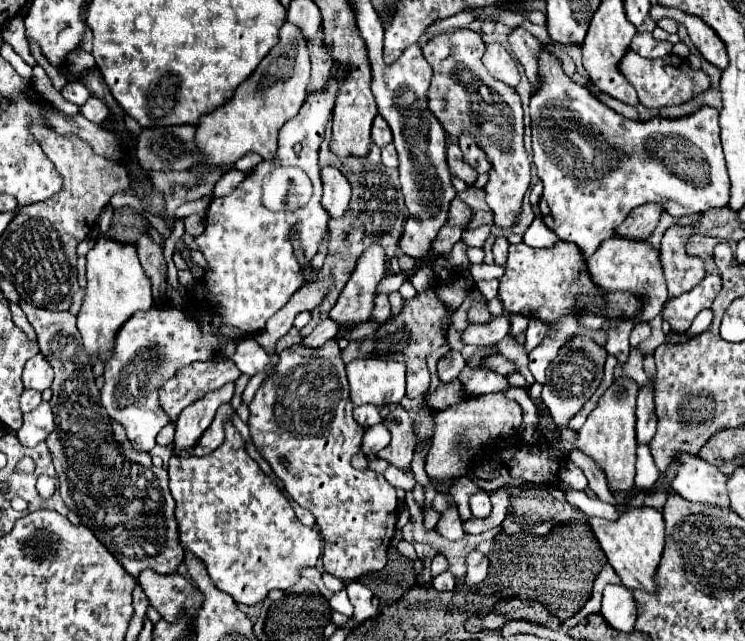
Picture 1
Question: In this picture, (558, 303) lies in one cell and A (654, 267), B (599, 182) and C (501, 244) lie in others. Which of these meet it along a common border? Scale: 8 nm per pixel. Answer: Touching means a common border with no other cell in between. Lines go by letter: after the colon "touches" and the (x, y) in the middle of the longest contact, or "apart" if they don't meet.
A: touches (615, 290)
B: touches (574, 244)
C: touches (507, 254)

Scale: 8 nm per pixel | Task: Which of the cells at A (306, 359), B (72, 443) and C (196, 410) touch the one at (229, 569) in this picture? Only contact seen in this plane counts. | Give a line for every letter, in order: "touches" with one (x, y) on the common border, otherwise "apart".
A: touches (321, 540)
B: touches (173, 510)
C: touches (180, 455)

